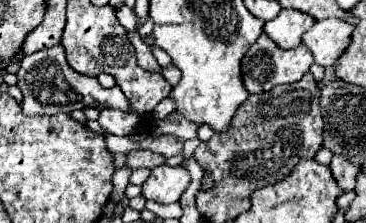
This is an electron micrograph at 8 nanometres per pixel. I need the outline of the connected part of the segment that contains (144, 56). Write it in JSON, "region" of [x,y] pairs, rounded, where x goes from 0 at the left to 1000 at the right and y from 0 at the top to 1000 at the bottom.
{"region":[[[363,135],[363,143],[352,143],[347,152],[352,161],[352,188],[369,206],[369,233],[374,233],[374,278],[380,278],[380,296],[391,305],[391,314],[413,314],[413,323],[440,323],[445,305],[429,287],[429,269],[423,269],[423,251],[413,242],[413,224],[407,224],[407,206],[385,179],[385,161],[380,161],[380,143],[374,135]]]}

